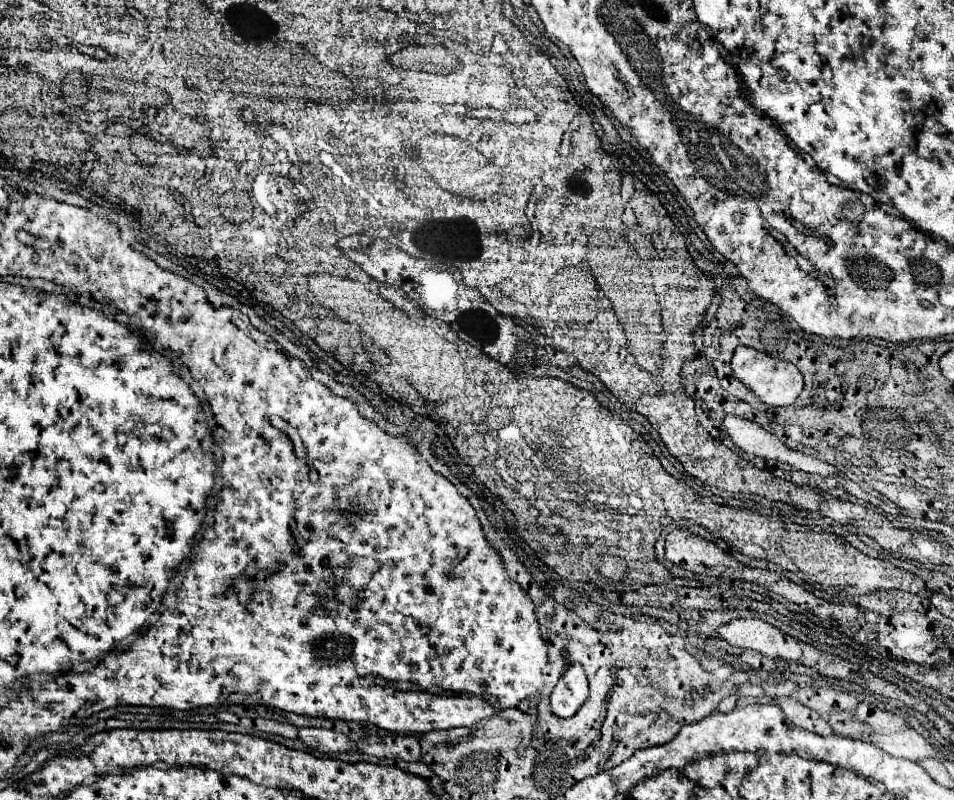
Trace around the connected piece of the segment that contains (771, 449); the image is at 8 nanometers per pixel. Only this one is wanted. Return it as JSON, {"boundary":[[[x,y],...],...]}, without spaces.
{"boundary":[[[728,415],[722,421],[722,427],[726,429],[732,443],[748,455],[762,457],[766,461],[786,463],[786,465],[792,465],[794,469],[804,471],[804,473],[822,475],[822,461],[814,459],[812,455],[804,455],[804,453],[788,449],[786,445],[782,445],[782,441],[776,435],[764,431],[754,421],[746,421],[736,415]]]}

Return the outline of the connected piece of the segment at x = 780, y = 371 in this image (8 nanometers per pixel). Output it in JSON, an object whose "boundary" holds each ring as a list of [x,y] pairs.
{"boundary":[[[736,347],[734,357],[732,357],[732,371],[738,381],[742,381],[764,405],[768,407],[782,407],[782,405],[792,405],[796,397],[800,395],[804,381],[796,365],[768,357],[752,347]]]}

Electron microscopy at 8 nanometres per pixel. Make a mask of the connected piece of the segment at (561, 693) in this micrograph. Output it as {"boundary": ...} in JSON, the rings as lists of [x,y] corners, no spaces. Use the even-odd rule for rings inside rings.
{"boundary":[[[580,665],[568,667],[550,695],[550,707],[556,717],[572,717],[588,697],[588,679]]]}

